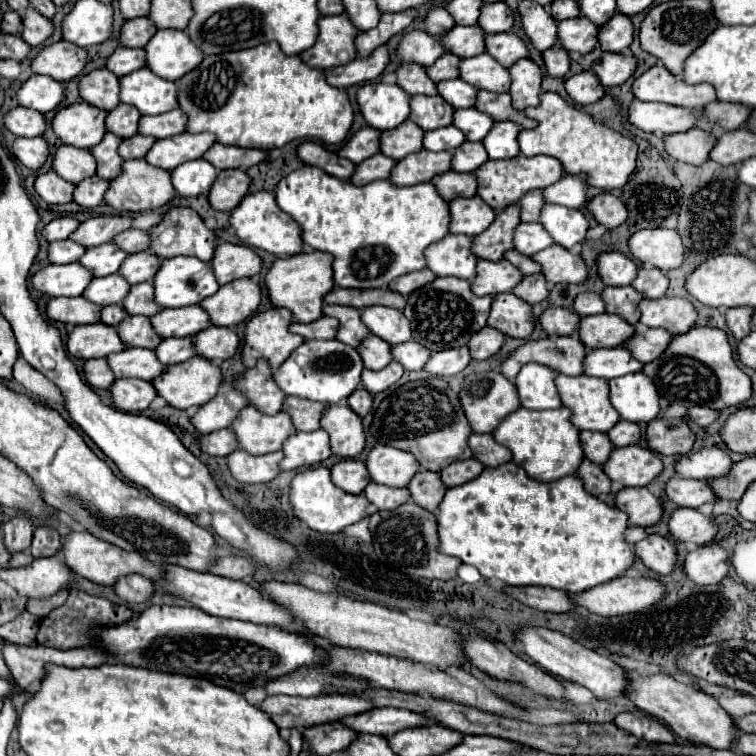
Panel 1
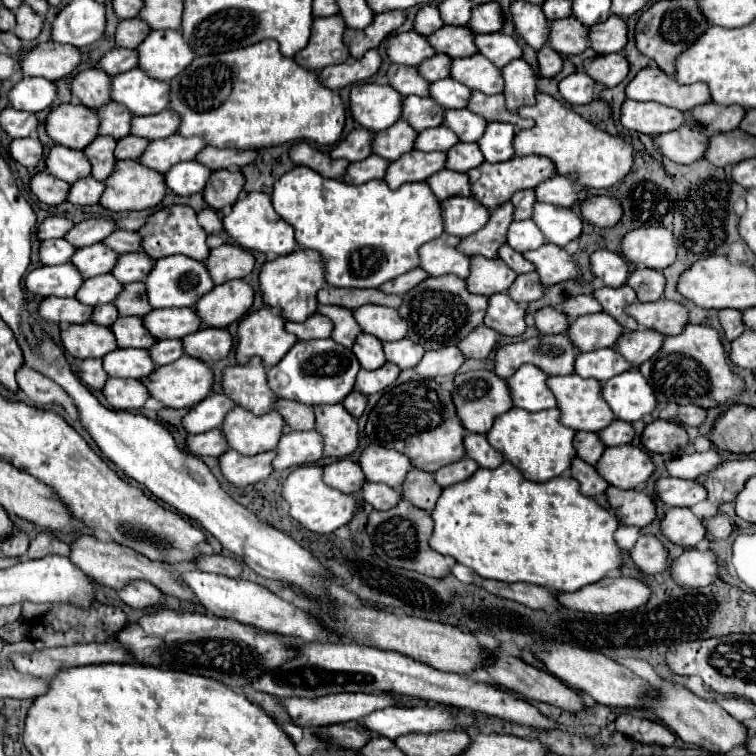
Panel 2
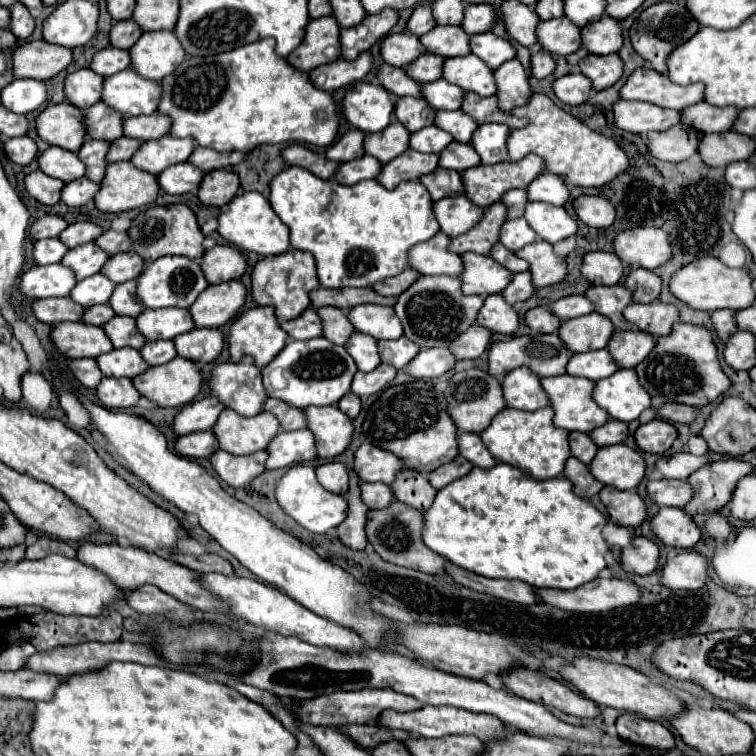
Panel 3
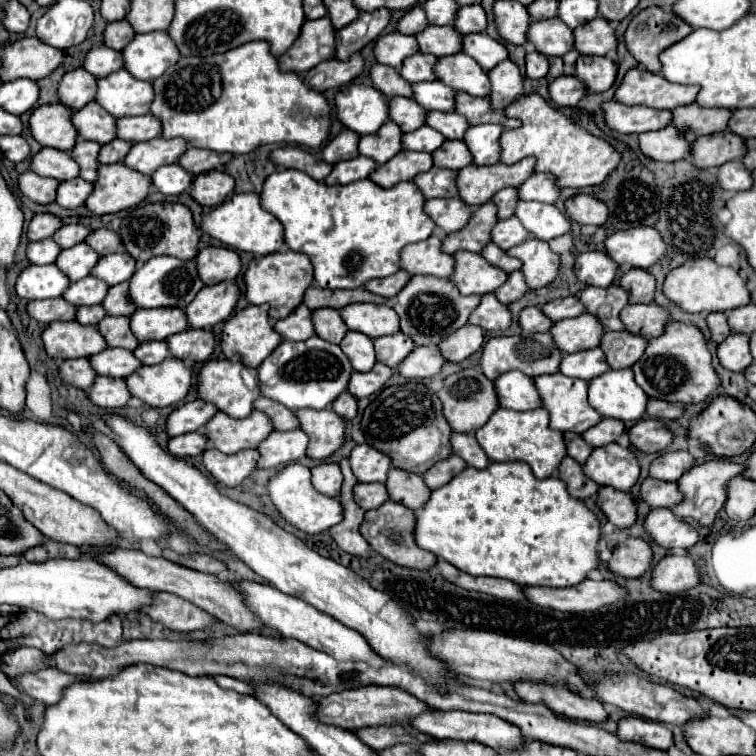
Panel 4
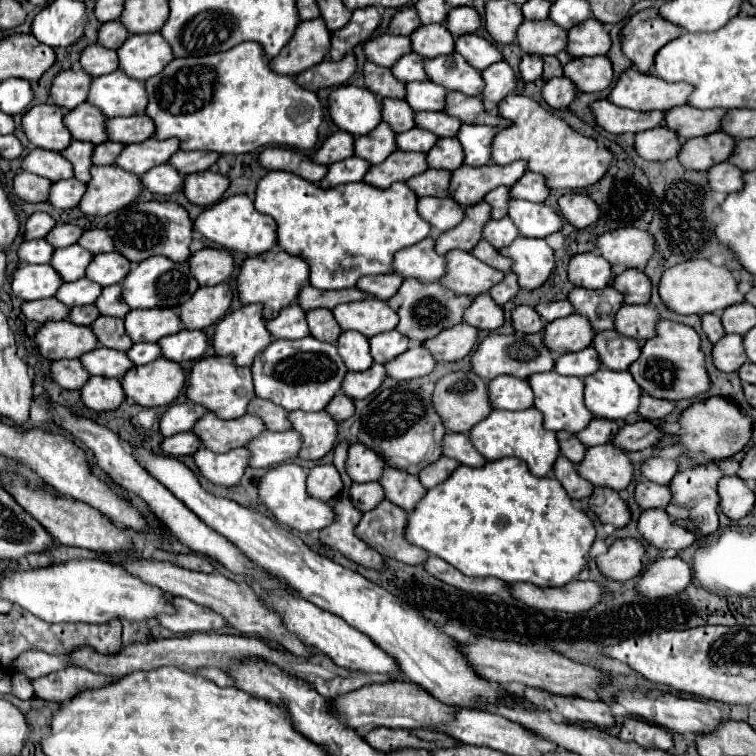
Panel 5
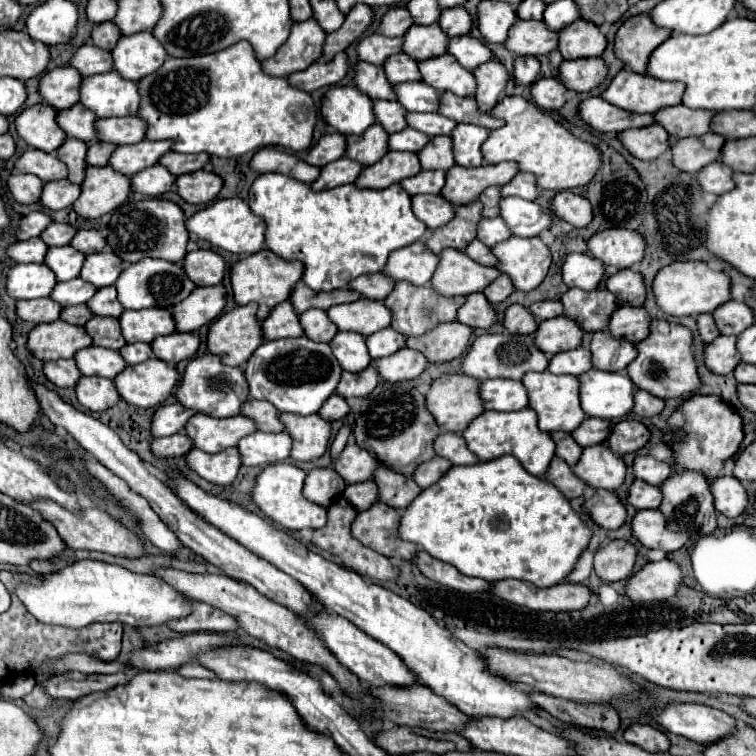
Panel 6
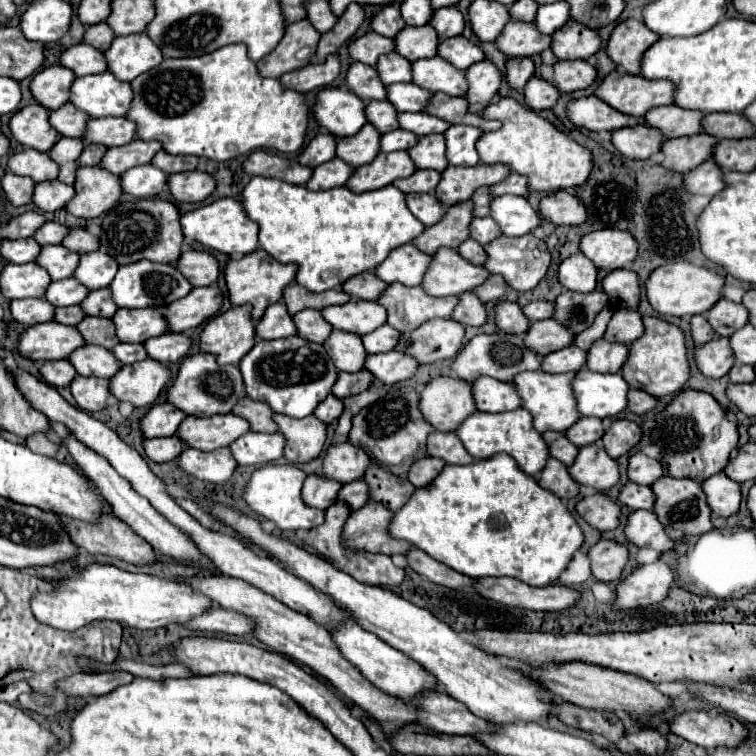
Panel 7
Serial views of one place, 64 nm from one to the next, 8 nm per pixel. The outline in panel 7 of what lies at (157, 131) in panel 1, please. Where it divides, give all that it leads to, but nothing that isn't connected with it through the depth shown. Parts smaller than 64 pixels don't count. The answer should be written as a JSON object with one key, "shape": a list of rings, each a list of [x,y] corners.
{"shape":[[[96,118],[86,122],[84,144],[102,144],[106,148],[128,144],[136,138],[136,124],[124,118]]]}

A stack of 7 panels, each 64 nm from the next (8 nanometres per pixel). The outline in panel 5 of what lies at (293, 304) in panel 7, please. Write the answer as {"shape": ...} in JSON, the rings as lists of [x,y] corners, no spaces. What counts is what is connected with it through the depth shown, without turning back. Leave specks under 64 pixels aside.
{"shape":[[[306,284],[300,294],[298,294],[298,306],[302,310],[312,310],[312,308],[328,308],[332,310],[334,306],[342,304],[342,302],[356,302],[356,300],[364,300],[370,298],[368,294],[356,290],[356,288],[346,288],[346,290],[328,290],[328,292],[320,292],[316,288],[312,288],[310,284]]]}

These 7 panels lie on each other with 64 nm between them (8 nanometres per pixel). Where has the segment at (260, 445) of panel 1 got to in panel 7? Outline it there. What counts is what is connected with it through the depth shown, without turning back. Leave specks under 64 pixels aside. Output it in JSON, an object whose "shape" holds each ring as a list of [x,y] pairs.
{"shape":[[[214,414],[208,418],[186,416],[180,422],[176,436],[186,446],[208,452],[208,450],[216,450],[220,446],[232,444],[232,440],[236,440],[248,430],[250,430],[248,422],[232,414]]]}

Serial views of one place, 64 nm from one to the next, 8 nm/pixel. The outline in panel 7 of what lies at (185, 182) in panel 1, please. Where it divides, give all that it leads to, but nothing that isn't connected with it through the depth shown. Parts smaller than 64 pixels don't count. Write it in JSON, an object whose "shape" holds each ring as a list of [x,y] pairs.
{"shape":[[[150,164],[134,166],[120,174],[120,186],[122,192],[130,196],[146,198],[146,196],[156,196],[166,186],[166,178],[168,176],[164,172],[160,172]]]}

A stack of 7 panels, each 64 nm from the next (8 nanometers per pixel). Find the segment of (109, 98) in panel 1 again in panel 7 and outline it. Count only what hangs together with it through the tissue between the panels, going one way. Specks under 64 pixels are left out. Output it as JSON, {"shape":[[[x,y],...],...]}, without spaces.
{"shape":[[[48,66],[32,76],[30,92],[38,104],[48,110],[56,110],[68,102],[68,88],[72,86],[72,78],[76,78],[64,66]]]}

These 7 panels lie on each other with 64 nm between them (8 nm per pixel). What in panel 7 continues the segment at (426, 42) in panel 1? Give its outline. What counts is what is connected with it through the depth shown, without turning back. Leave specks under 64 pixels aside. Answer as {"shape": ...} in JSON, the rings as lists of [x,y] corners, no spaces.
{"shape":[[[366,32],[364,36],[352,40],[348,44],[348,54],[352,60],[374,66],[380,54],[388,54],[394,50],[394,40],[392,38],[384,38],[376,32]]]}

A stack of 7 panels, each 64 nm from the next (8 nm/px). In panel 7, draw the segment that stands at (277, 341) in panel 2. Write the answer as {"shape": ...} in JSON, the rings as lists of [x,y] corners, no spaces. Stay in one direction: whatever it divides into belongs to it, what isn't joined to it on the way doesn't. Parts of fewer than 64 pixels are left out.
{"shape":[[[246,304],[246,306],[234,306],[228,312],[212,316],[204,324],[204,330],[200,332],[200,350],[214,354],[216,362],[220,366],[238,364],[240,358],[244,356],[244,352],[248,352],[248,348],[252,348],[252,344],[254,344],[254,324],[250,320],[250,312],[252,312],[252,306]]]}

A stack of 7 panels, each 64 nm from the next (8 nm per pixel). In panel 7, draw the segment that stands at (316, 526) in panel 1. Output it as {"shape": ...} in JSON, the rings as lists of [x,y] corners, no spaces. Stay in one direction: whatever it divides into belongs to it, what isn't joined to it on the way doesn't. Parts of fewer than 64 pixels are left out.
{"shape":[[[266,464],[252,472],[252,476],[242,492],[242,498],[246,500],[250,510],[272,520],[280,530],[300,530],[300,528],[308,530],[308,528],[320,526],[324,522],[324,512],[306,508],[306,504],[302,502],[302,496],[300,496],[302,484],[304,484],[304,472],[300,468],[296,468],[294,464]]]}

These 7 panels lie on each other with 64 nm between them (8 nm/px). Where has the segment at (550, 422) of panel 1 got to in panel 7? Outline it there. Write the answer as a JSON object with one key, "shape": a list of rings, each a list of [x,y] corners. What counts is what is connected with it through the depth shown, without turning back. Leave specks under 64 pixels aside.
{"shape":[[[516,408],[516,410],[500,412],[500,414],[474,412],[464,420],[464,424],[460,424],[460,428],[456,430],[456,436],[462,440],[464,448],[468,450],[472,458],[482,460],[498,452],[506,452],[516,460],[520,470],[530,476],[538,474],[540,468],[544,468],[548,460],[548,448],[544,444],[544,438],[532,428],[532,416],[524,408]]]}

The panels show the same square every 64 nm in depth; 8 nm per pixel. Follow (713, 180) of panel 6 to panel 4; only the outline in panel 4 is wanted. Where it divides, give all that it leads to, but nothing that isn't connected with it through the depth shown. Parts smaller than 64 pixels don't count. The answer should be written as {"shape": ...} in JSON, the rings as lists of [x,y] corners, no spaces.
{"shape":[[[740,160],[722,164],[722,166],[716,170],[716,180],[718,180],[718,186],[720,186],[720,188],[730,190],[730,192],[740,192],[740,190],[752,186],[750,172],[744,168],[744,164],[742,164]]]}

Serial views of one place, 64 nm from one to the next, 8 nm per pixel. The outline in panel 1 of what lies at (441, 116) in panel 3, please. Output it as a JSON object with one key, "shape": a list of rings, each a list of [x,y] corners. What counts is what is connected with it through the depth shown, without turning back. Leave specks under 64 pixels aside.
{"shape":[[[474,108],[456,110],[452,116],[452,126],[462,130],[466,140],[480,142],[490,132],[494,120],[490,116],[484,116],[484,112],[476,112]]]}

